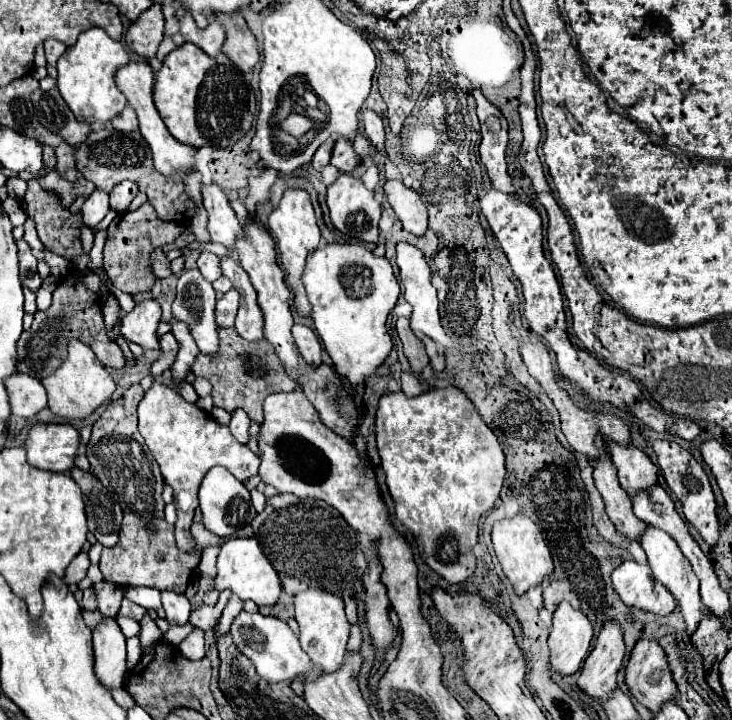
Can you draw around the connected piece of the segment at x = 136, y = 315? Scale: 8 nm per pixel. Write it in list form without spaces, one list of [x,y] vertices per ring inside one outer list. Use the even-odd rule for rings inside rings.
[[[145,299],[135,305],[135,309],[121,319],[121,335],[141,345],[143,349],[159,349],[157,325],[161,321],[161,307],[155,299]]]

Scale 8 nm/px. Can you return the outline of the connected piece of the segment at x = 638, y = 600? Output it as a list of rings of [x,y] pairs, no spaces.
[[[623,561],[613,571],[613,589],[623,599],[625,605],[655,615],[671,615],[677,607],[667,587],[653,579],[651,569],[635,561]]]

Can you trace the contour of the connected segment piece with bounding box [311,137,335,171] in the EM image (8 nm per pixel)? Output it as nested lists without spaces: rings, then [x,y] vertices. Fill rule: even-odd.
[[[331,137],[331,139],[327,139],[327,141],[317,149],[317,153],[315,153],[313,161],[311,161],[311,165],[313,165],[317,171],[321,171],[321,167],[325,167],[325,165],[329,163],[329,159],[331,159],[331,151],[333,151],[333,145],[335,145],[335,139]]]

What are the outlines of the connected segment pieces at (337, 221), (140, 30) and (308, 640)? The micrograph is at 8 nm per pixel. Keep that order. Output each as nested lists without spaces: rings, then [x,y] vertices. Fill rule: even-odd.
[[[339,175],[333,185],[327,187],[327,205],[331,213],[331,223],[345,235],[377,243],[377,223],[381,217],[381,205],[375,201],[373,191],[369,191],[357,177],[353,175]]]
[[[155,3],[147,11],[143,11],[135,23],[131,23],[125,35],[127,47],[139,53],[141,57],[153,59],[163,41],[163,25],[165,25],[165,19],[161,13],[161,5]]]
[[[311,587],[295,595],[295,621],[299,623],[299,629],[301,629],[299,633],[301,647],[311,657],[311,661],[319,665],[323,673],[337,671],[343,663],[347,641],[349,641],[349,629],[351,629],[351,623],[347,621],[343,611],[343,599],[319,587]]]

